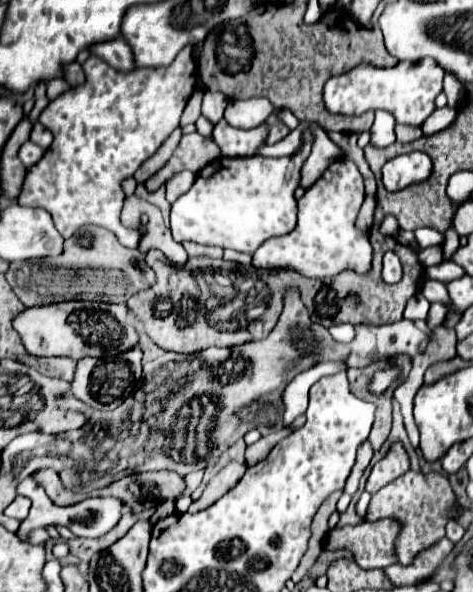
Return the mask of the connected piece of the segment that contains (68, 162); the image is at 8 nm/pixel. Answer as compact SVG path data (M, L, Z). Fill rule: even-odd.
M184 47L184 51L180 51L180 55L168 67L148 67L124 73L116 71L104 59L94 55L82 67L86 73L86 83L54 99L40 115L40 123L52 131L54 141L44 153L42 161L28 169L18 203L48 211L64 239L70 239L84 225L96 225L112 231L124 247L138 249L144 229L130 229L120 223L120 209L124 203L122 181L132 177L140 165L160 149L170 133L180 127L182 111L196 87L196 63L192 59L192 47Z

